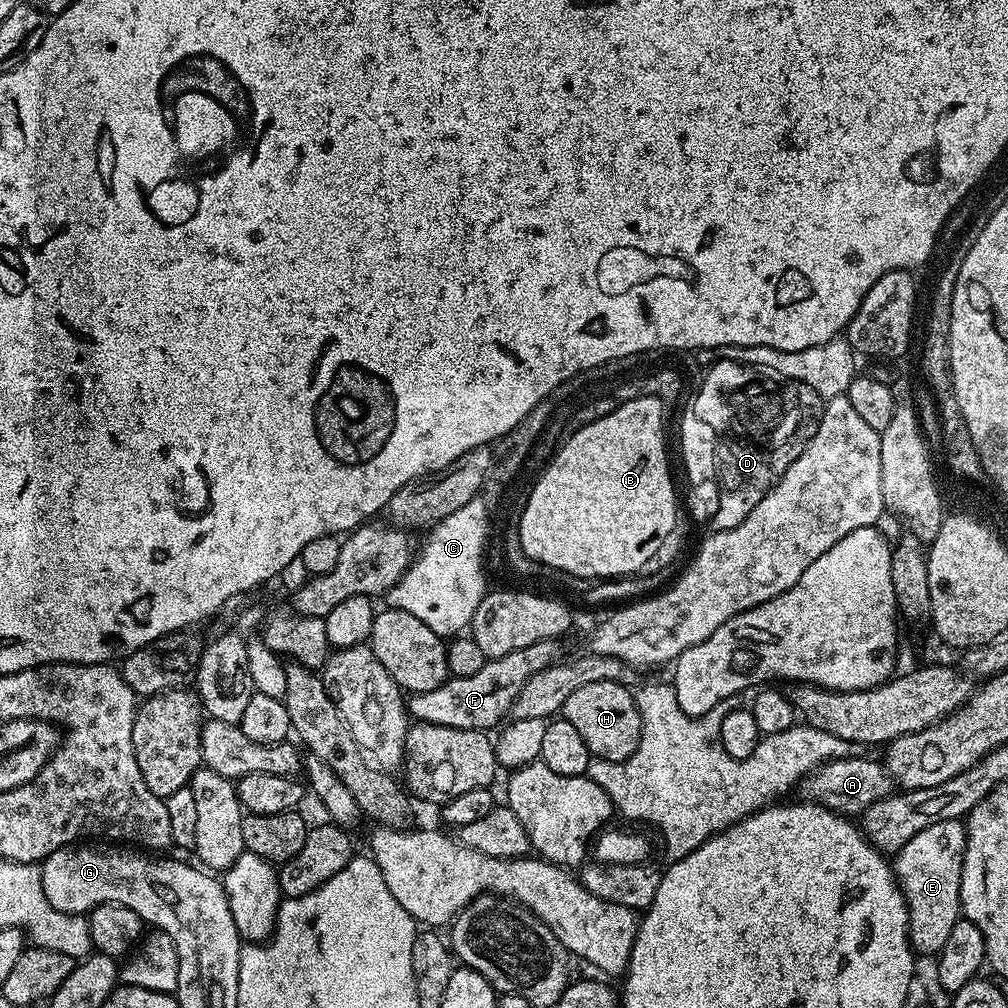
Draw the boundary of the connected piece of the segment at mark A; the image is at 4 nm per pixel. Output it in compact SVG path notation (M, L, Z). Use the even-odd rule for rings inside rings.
M849 754L841 760L834 760L814 769L809 776L799 781L799 790L805 801L821 804L842 816L856 818L867 808L874 806L874 802L882 802L882 798L893 795L894 781L879 759L867 760L864 756Z

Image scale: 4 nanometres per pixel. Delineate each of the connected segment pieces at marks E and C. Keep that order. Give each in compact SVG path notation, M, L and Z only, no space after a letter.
M963 819L926 826L891 861L896 883L908 904L908 940L921 956L936 956L946 946L954 922L961 919L960 887L968 829Z
M477 498L432 525L406 574L386 594L387 607L414 614L414 618L426 622L426 626L439 636L452 638L463 633L486 595L483 564L488 512L489 505Z

